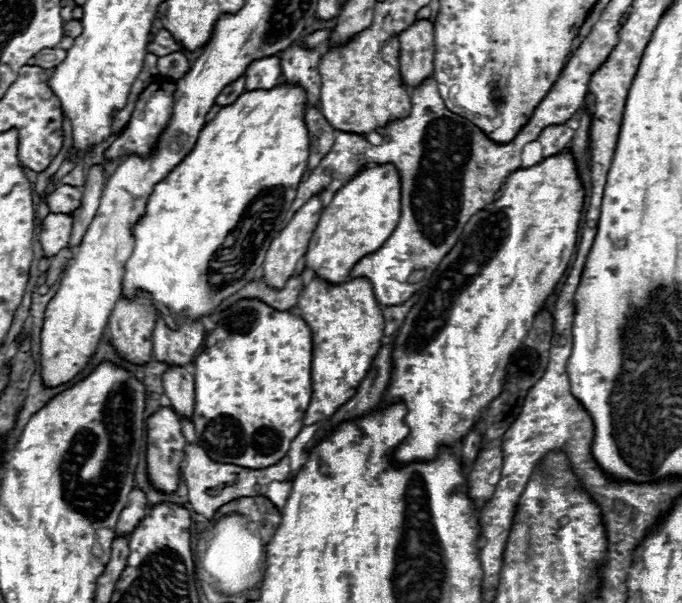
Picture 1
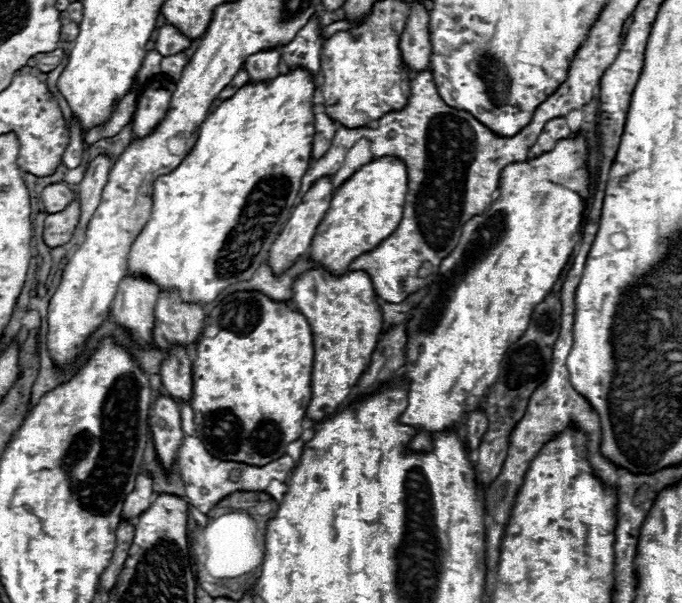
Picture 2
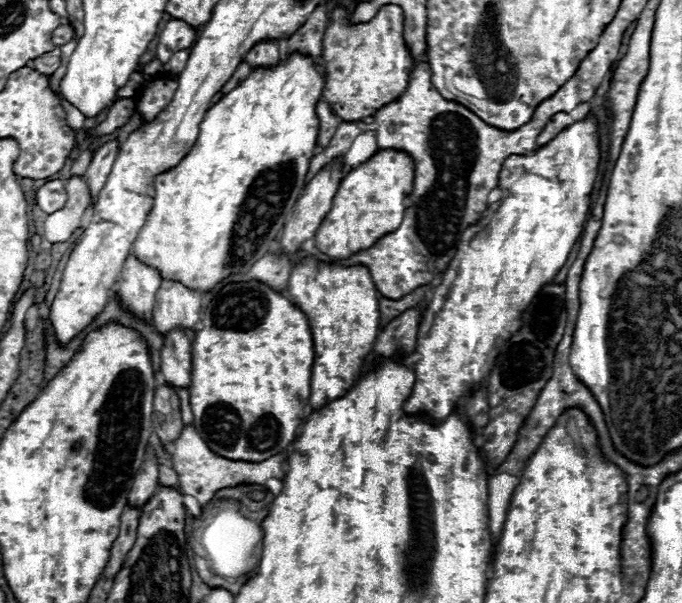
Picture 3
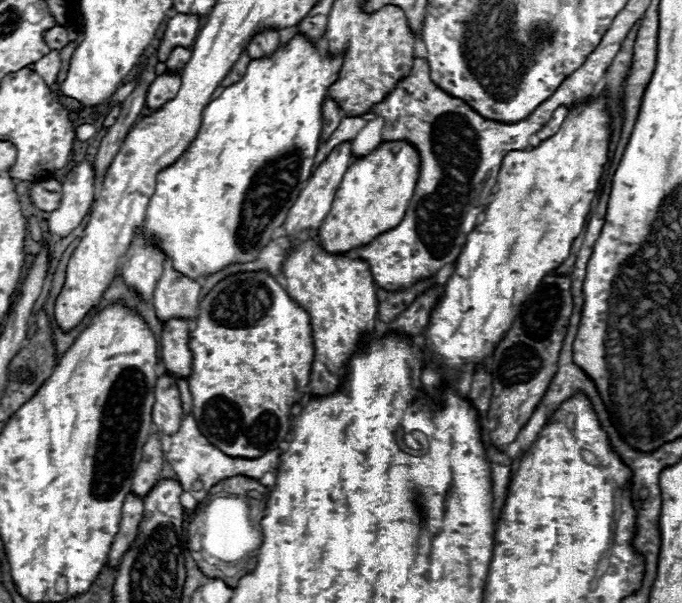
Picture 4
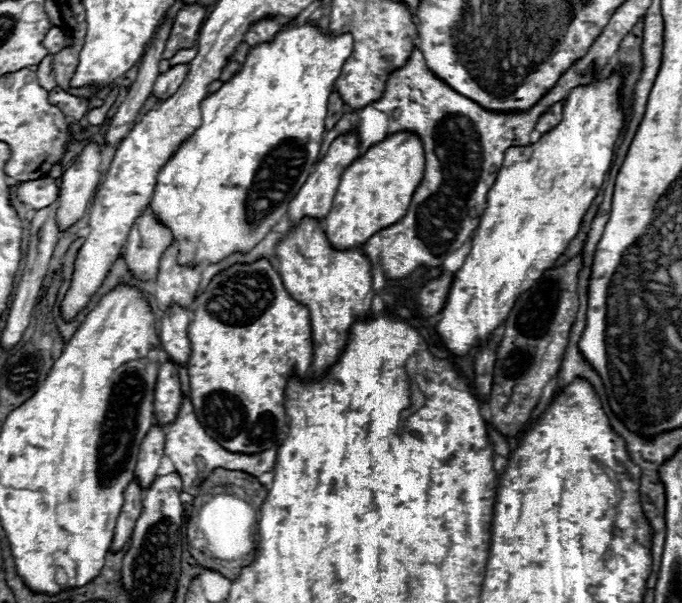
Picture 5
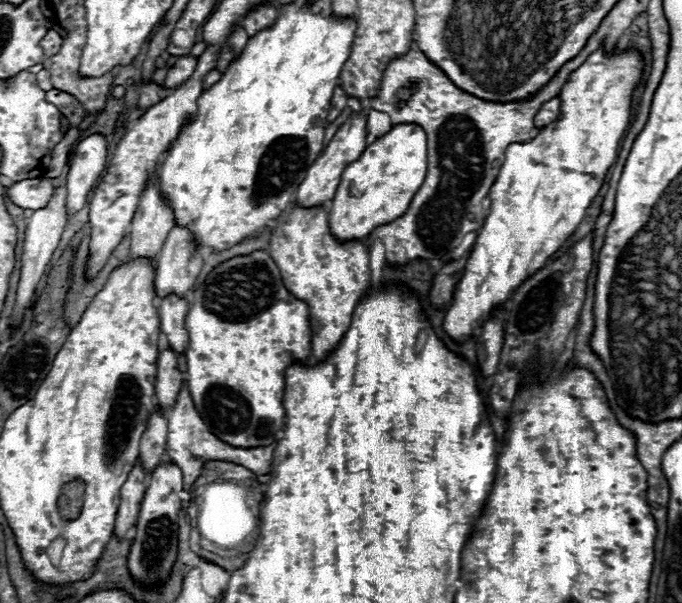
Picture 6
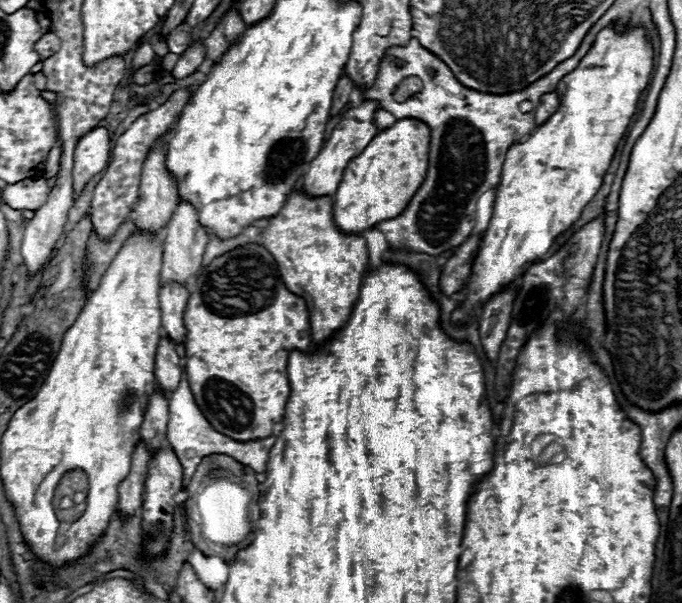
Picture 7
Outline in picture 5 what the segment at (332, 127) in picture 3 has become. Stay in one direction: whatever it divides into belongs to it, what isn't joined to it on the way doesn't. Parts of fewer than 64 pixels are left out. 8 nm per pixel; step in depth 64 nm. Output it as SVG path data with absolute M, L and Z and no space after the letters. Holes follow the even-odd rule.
M332 92L332 94L330 94L330 100L328 100L328 116L326 116L326 120L324 120L326 130L330 130L330 128L340 120L340 116L342 116L344 112L346 112L344 100L340 98L338 92Z

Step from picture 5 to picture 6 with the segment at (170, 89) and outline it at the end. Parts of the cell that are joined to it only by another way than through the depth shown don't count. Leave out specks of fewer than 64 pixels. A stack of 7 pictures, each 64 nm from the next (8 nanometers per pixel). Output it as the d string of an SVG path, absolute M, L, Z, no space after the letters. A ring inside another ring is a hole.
M180 56L178 62L168 70L162 86L164 88L180 86L182 82L186 82L192 76L192 72L196 70L196 64L198 64L198 56Z

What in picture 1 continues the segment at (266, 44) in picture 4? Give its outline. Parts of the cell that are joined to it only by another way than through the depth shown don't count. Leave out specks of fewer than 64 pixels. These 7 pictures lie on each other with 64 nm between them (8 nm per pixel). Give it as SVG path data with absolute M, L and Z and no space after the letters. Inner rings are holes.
M266 56L246 68L246 88L274 88L280 80L280 58Z

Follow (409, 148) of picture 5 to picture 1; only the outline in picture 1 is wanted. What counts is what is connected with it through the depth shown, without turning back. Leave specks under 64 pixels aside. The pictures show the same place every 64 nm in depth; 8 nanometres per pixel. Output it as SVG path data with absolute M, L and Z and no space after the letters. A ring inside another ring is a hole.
M394 164L362 168L362 172L346 182L324 208L304 256L306 266L312 268L316 276L322 276L332 284L348 280L352 266L362 256L376 252L398 226L402 208L400 190L400 174Z

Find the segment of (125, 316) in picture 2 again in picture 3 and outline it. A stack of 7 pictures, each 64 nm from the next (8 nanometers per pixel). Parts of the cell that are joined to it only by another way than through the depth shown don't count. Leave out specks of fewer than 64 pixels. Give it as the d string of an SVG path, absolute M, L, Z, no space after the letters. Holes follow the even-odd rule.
M132 252L128 254L124 268L114 284L114 290L120 294L124 306L144 318L152 318L154 296L160 286L160 272L154 266L140 262Z

